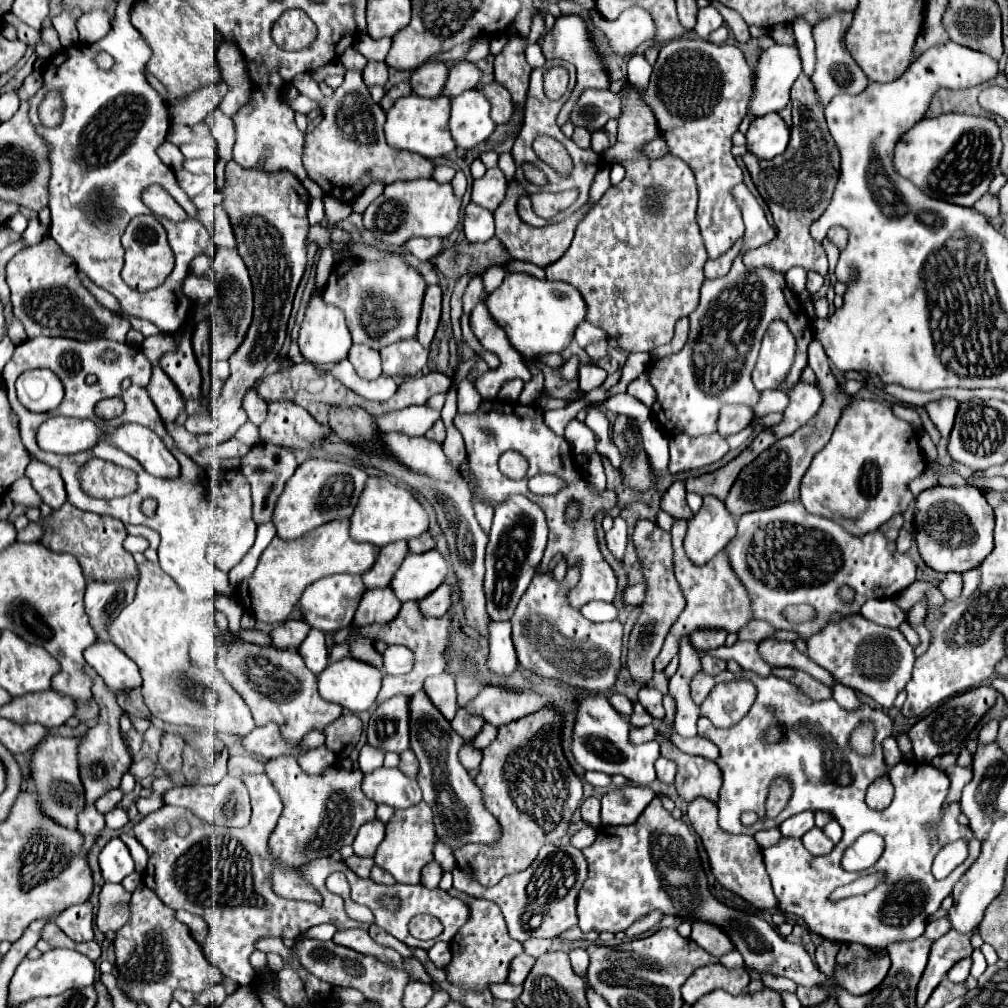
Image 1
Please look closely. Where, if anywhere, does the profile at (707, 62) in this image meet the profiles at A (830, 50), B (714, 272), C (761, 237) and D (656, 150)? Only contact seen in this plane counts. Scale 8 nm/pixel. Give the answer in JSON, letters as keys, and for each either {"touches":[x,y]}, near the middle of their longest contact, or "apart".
{"A":"apart","B":{"touches":[726,251]},"C":{"touches":[739,207]},"D":{"touches":[666,143]}}

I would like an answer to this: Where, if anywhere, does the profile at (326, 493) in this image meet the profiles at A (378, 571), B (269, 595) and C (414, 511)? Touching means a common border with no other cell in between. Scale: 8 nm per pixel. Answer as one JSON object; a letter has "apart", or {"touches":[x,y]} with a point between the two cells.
{"A":"apart","B":{"touches":[311,530]},"C":{"touches":[359,497]}}

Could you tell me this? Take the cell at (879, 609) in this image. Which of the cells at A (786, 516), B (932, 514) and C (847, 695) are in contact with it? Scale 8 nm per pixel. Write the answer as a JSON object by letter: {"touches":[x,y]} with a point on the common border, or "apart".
{"A":{"touches":[871,599]},"B":"apart","C":"apart"}

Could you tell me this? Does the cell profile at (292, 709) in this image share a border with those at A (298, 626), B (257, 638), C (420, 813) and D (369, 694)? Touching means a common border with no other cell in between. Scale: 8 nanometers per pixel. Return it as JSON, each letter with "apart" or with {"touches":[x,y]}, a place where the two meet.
{"A":{"touches":[283,648]},"B":{"touches":[252,642]},"C":"apart","D":{"touches":[325,699]}}

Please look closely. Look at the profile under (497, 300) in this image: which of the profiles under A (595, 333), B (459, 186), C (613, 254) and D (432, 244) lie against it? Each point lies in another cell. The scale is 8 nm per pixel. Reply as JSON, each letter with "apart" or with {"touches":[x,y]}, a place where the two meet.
{"A":{"touches":[577,328]},"B":"apart","C":{"touches":[575,288]},"D":"apart"}

